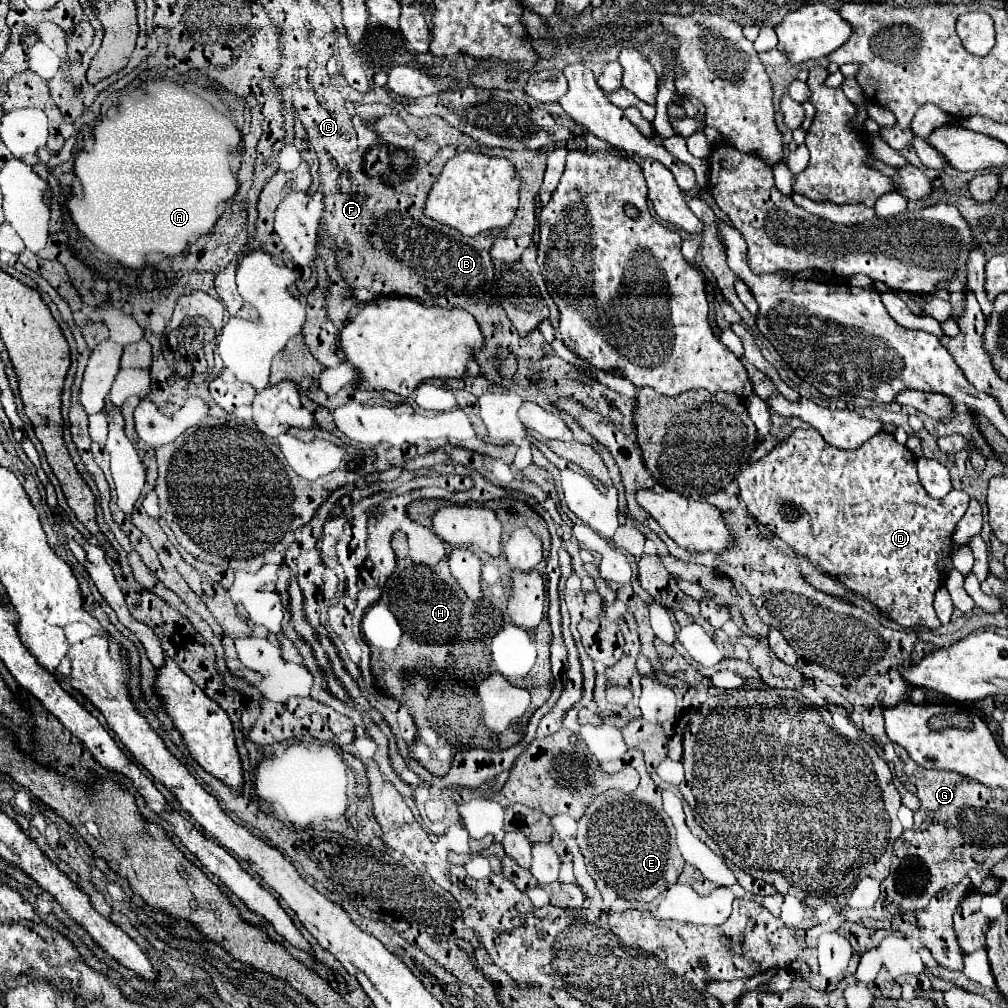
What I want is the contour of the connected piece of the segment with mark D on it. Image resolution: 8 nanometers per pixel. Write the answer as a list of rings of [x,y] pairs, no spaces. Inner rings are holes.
[[[814,429],[808,431],[794,431],[784,443],[780,443],[776,449],[772,449],[772,453],[768,453],[764,459],[752,463],[748,469],[744,469],[738,477],[736,477],[738,485],[740,485],[740,499],[746,503],[750,515],[764,527],[768,527],[768,531],[774,537],[780,537],[786,545],[790,545],[798,555],[808,557],[820,571],[836,577],[844,587],[848,587],[854,593],[864,595],[870,603],[874,603],[886,617],[894,619],[898,625],[902,627],[914,627],[914,625],[922,625],[928,629],[936,629],[940,627],[940,621],[934,613],[932,601],[934,601],[934,593],[936,589],[942,585],[940,573],[936,571],[936,561],[944,559],[950,555],[952,551],[952,533],[958,525],[958,521],[964,517],[966,509],[968,509],[968,493],[966,491],[952,491],[948,493],[944,499],[932,499],[926,489],[922,487],[922,483],[918,481],[918,473],[916,473],[916,457],[910,453],[910,449],[906,445],[900,445],[890,433],[880,431],[876,437],[868,439],[864,445],[860,445],[860,449],[848,451],[848,449],[836,449],[832,445],[828,445],[824,441],[824,437],[820,437],[820,433],[816,433]]]

